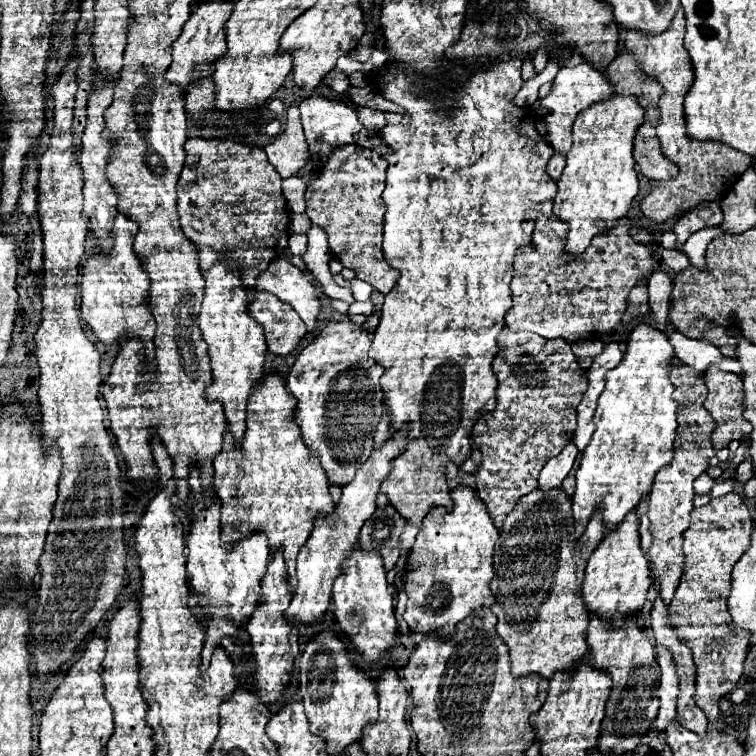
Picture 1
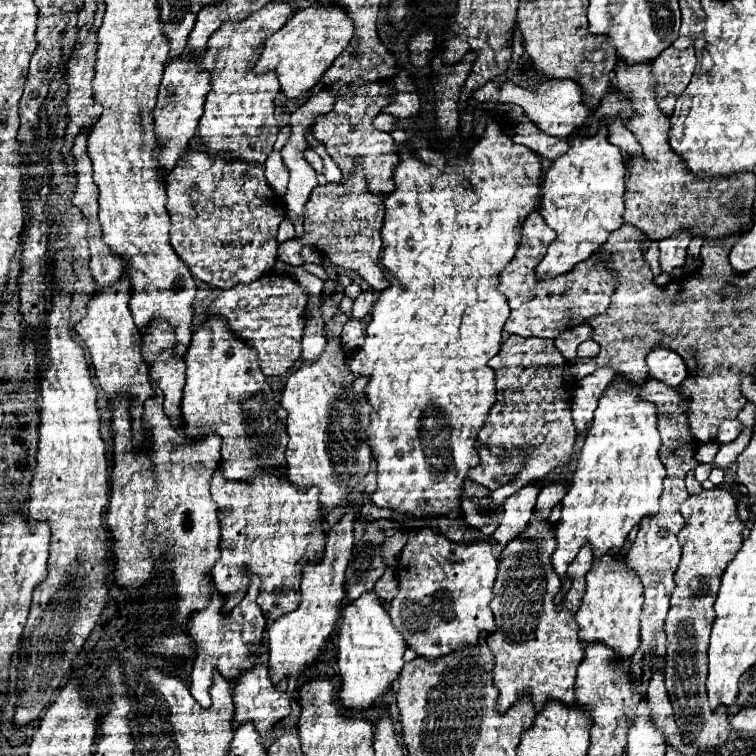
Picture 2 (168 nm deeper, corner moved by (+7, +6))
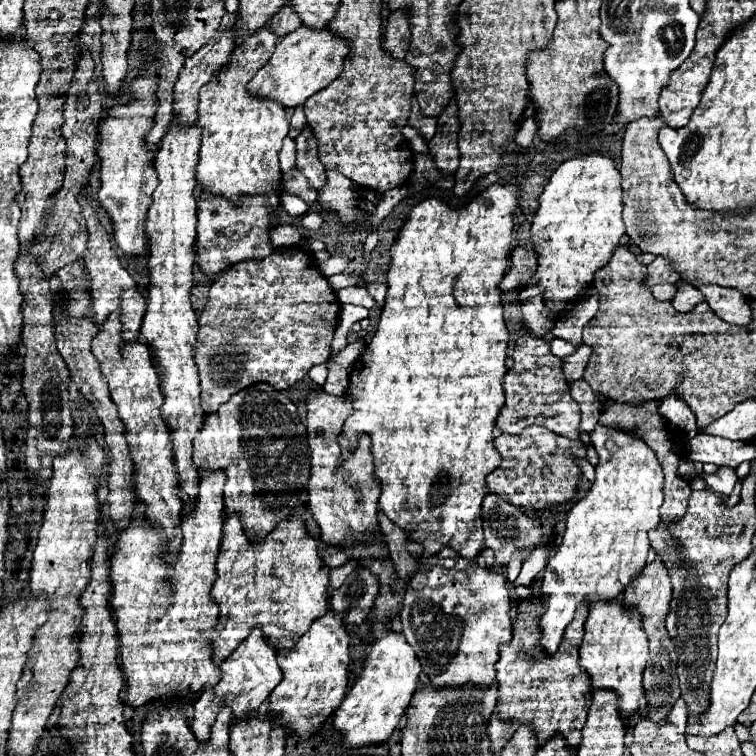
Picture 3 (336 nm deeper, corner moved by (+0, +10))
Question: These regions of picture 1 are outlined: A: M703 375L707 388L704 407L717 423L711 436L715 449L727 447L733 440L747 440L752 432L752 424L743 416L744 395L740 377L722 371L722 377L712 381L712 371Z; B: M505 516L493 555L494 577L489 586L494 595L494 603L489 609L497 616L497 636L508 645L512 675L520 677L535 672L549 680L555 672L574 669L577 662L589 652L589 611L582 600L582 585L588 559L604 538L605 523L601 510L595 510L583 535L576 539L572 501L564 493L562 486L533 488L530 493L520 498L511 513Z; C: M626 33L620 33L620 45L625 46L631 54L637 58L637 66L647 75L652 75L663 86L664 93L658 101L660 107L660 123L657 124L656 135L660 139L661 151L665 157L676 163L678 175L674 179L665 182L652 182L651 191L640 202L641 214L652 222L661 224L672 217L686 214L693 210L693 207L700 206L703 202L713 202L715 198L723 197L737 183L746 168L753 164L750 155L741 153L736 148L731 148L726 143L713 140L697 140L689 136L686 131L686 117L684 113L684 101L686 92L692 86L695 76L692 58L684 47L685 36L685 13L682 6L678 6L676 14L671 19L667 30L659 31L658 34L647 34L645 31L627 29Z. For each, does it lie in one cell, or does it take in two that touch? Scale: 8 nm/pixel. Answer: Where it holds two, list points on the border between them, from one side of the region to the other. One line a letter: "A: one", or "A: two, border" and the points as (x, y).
A: one
B: one
C: one

